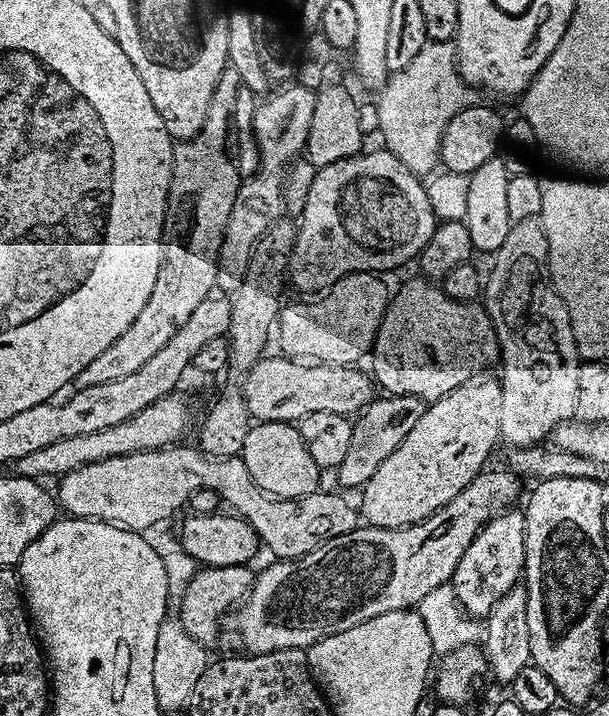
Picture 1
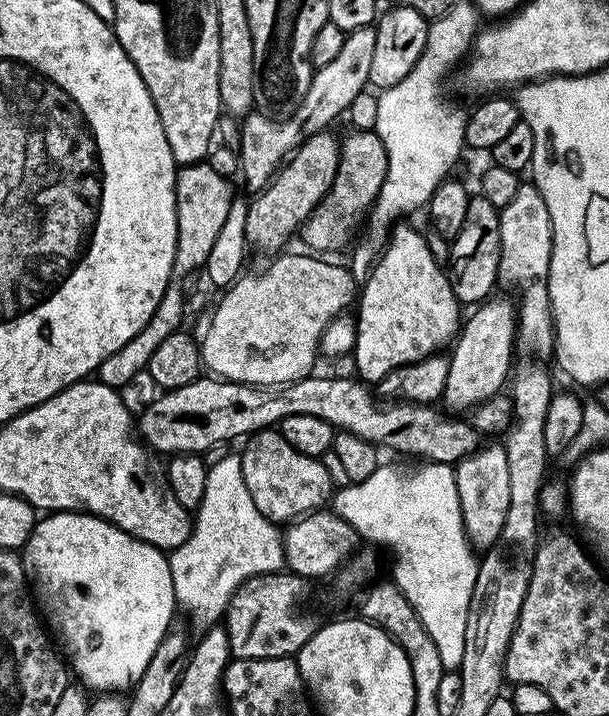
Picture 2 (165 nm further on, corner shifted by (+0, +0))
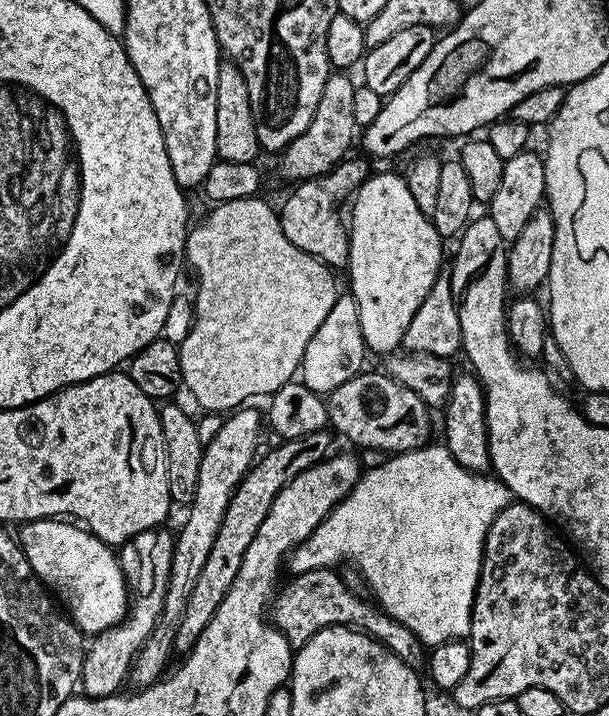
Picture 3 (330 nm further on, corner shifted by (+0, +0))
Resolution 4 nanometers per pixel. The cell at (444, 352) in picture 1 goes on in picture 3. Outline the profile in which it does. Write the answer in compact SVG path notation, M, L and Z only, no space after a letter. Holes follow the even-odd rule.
M392 172L370 175L355 191L351 204L346 274L352 283L352 297L358 302L364 346L369 353L392 354L403 345L410 318L418 314L418 306L426 302L426 294L430 294L430 286L434 286L442 270L442 237L431 219L419 210L403 175L395 176Z

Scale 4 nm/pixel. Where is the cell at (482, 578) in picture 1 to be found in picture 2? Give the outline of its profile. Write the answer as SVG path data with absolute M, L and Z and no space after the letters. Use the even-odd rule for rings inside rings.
M485 443L476 452L470 453L468 457L455 465L456 485L458 486L458 498L462 506L462 518L464 529L468 535L468 541L472 543L473 549L487 550L492 543L502 534L502 526L506 526L506 512L510 510L510 466L506 462L506 450L504 444Z

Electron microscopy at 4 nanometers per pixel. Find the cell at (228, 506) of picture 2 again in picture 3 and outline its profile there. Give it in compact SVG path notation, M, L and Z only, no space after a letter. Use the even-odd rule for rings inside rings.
M432 442L422 448L398 452L385 458L382 466L367 469L361 475L348 496L334 505L328 517L316 527L314 534L310 534L310 538L306 538L293 552L288 553L286 568L287 571L290 570L289 573L292 576L300 576L310 570L340 566L336 564L342 563L343 560L349 560L352 563L349 565L363 576L367 591L370 590L376 595L375 603L384 609L384 613L387 616L393 616L398 622L402 622L402 626L406 626L406 630L410 630L420 639L421 645L434 649L439 644L445 644L451 640L464 640L467 637L472 625L472 607L476 597L476 587L480 581L480 567L484 557L484 539L494 522L494 518L498 518L498 514L505 506L513 503L513 500L512 491L501 480L497 480L495 475L471 472L468 468L463 468L443 443L437 442L435 444Z

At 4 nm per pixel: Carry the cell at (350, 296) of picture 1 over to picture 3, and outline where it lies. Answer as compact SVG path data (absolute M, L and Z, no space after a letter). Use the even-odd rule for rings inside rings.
M259 195L244 196L237 200L225 200L217 203L217 208L201 222L193 227L188 233L188 247L186 249L186 264L190 269L196 271L196 317L192 320L192 329L184 336L184 341L179 341L180 365L182 366L183 387L188 388L188 392L205 408L208 412L231 413L245 403L247 396L271 397L273 392L277 392L283 384L289 383L301 371L303 354L306 353L306 346L310 343L310 338L318 330L318 326L326 319L326 314L330 313L330 306L334 306L338 295L336 280L333 269L325 265L316 257L304 253L290 242L283 233L280 225L280 218L277 209L260 200Z

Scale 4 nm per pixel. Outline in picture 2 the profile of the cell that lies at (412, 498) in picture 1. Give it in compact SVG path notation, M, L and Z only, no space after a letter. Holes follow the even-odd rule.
M499 294L483 301L462 327L450 348L448 373L442 404L456 414L464 414L481 404L486 398L497 395L509 383L513 371L512 352L516 345L516 304Z

